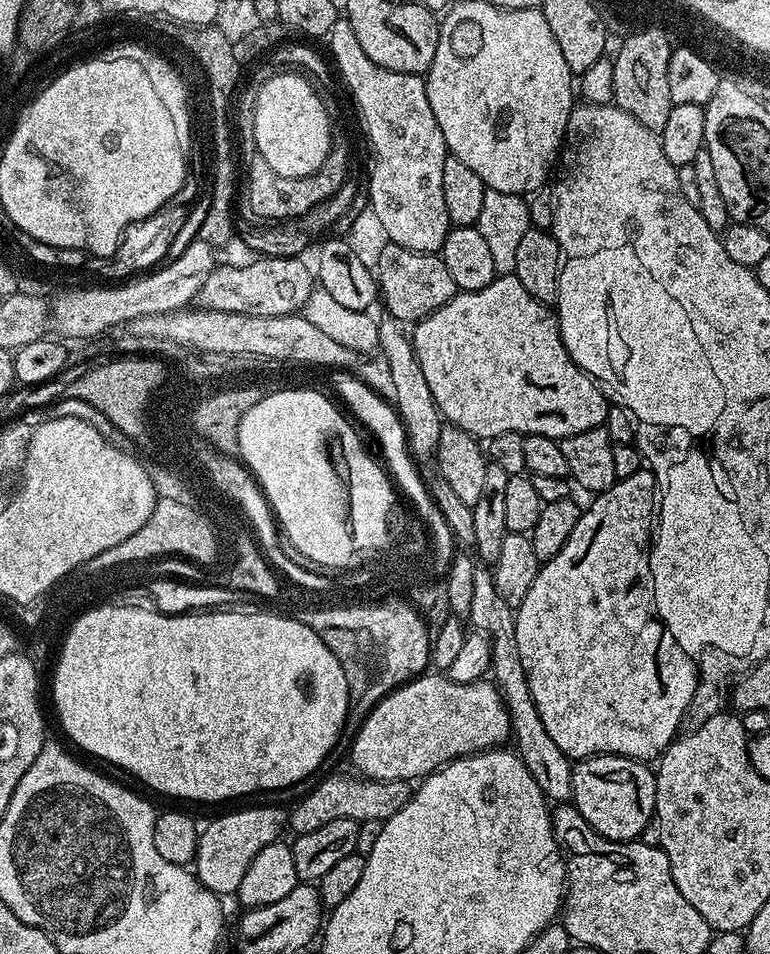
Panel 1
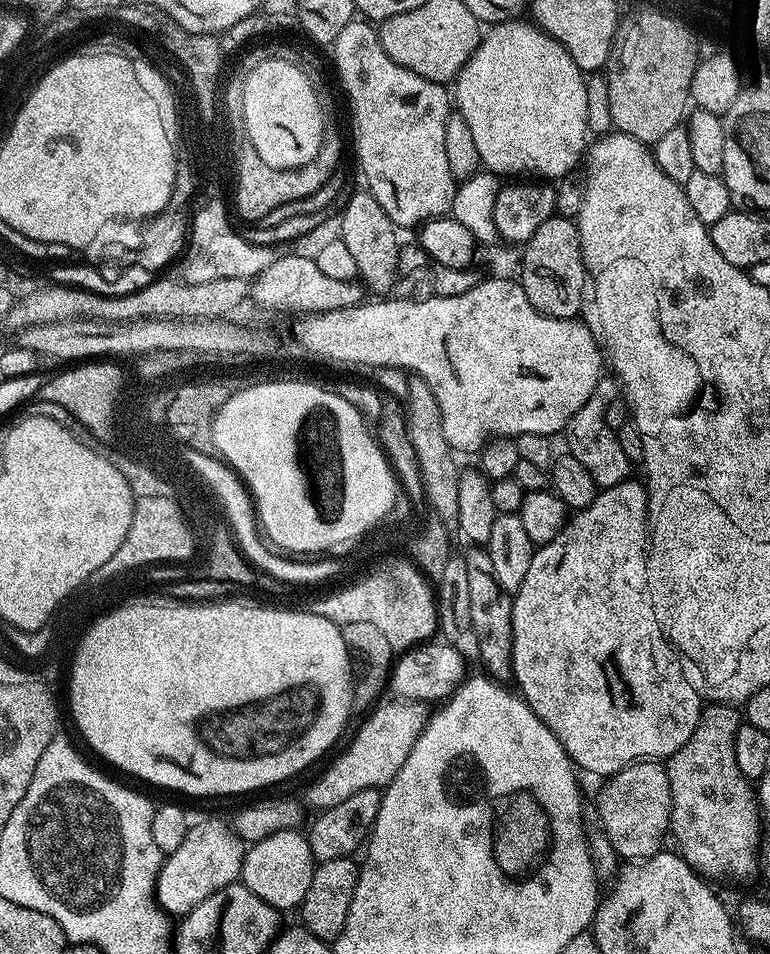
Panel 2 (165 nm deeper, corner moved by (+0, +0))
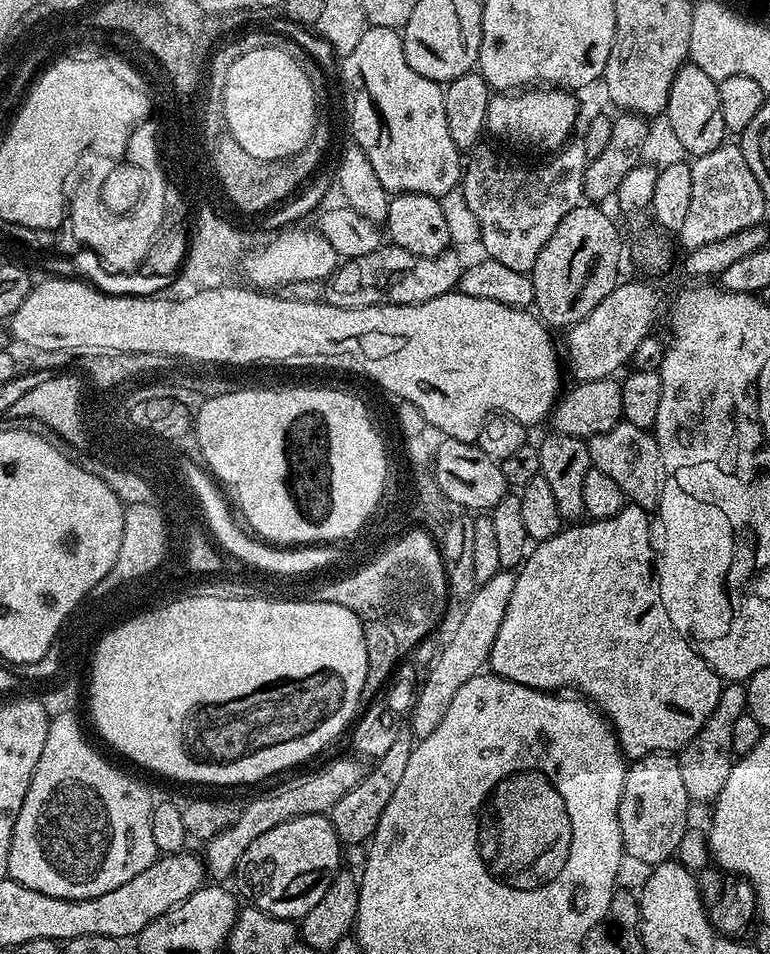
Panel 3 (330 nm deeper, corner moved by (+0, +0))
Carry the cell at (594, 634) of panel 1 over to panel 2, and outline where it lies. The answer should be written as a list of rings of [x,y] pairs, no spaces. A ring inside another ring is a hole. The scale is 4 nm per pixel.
[[[636,478],[623,480],[609,488],[597,491],[594,502],[590,506],[579,509],[571,517],[569,523],[548,544],[539,545],[532,553],[530,571],[526,573],[522,586],[511,597],[513,616],[513,656],[512,677],[519,695],[525,702],[550,726],[552,733],[562,742],[564,749],[568,751],[573,764],[579,771],[590,771],[605,778],[618,774],[627,768],[629,764],[637,762],[660,762],[672,756],[694,734],[694,730],[700,721],[702,711],[701,693],[688,681],[684,672],[684,664],[671,640],[664,635],[660,628],[658,618],[654,614],[652,595],[648,589],[648,545],[650,543],[650,529],[648,527],[648,490],[643,483]]]

